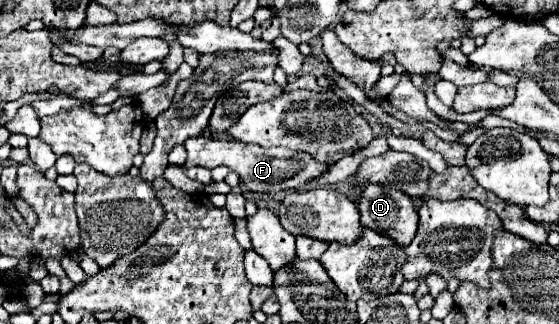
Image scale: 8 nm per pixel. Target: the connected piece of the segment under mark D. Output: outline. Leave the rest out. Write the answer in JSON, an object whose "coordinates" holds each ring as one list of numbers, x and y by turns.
{"coordinates":[[368,184,364,188,364,194,360,196,358,202,358,210,360,210,360,222,366,228,372,228,376,232,382,232,386,236,390,236,392,240,396,240,396,244,408,246,416,234,416,226,418,226,418,212,414,208,414,202,408,194,400,192,398,188,392,188,388,184]]}

